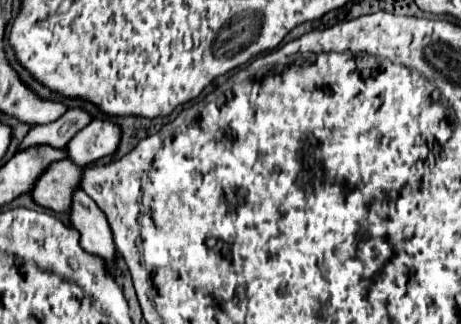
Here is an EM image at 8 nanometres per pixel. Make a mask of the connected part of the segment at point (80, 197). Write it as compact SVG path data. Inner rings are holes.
M77 190L73 194L71 224L81 234L81 240L79 240L81 248L93 256L103 258L107 264L107 270L115 274L117 246L113 240L113 232L103 212L99 212L99 206L83 190Z

